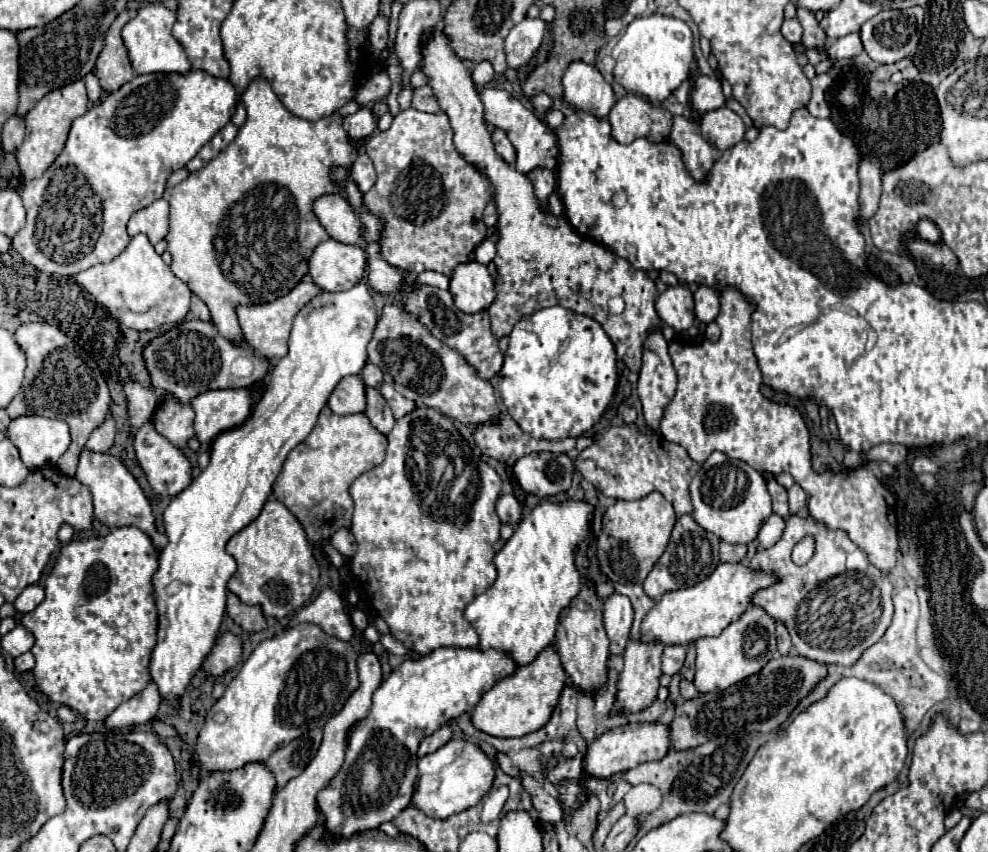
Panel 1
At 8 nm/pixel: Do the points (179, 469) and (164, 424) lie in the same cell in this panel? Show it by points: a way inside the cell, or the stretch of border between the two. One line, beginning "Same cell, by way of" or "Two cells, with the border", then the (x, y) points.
Two cells, with the border (151, 422), (156, 433), (163, 435), (172, 445), (182, 450)

